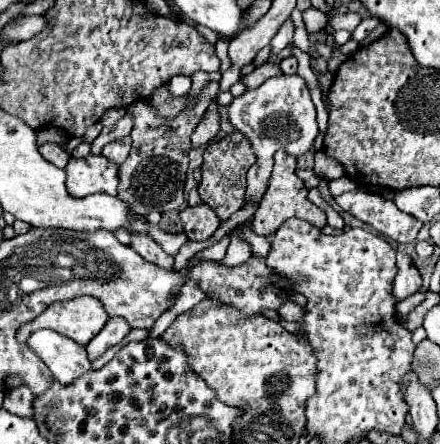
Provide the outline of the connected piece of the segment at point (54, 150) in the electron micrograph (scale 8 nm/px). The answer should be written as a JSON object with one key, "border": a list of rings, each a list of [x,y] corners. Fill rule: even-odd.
{"border":[[[53,142],[41,144],[41,146],[39,146],[39,154],[41,154],[45,160],[49,160],[51,164],[55,164],[57,168],[63,168],[63,166],[67,164],[67,160],[69,160],[67,152],[65,152],[59,144],[53,144]]]}

